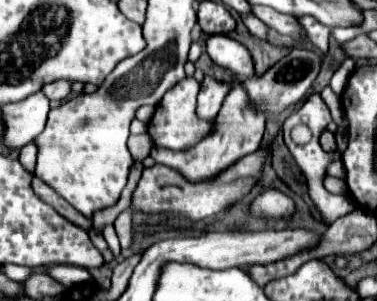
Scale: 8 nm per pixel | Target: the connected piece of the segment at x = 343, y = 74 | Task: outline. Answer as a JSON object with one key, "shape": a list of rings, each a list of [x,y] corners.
{"shape":[[[346,59],[346,61],[342,63],[342,67],[336,69],[336,73],[334,73],[332,79],[330,79],[332,91],[340,91],[340,89],[346,85],[346,77],[352,73],[352,67],[354,67],[354,59]]]}

